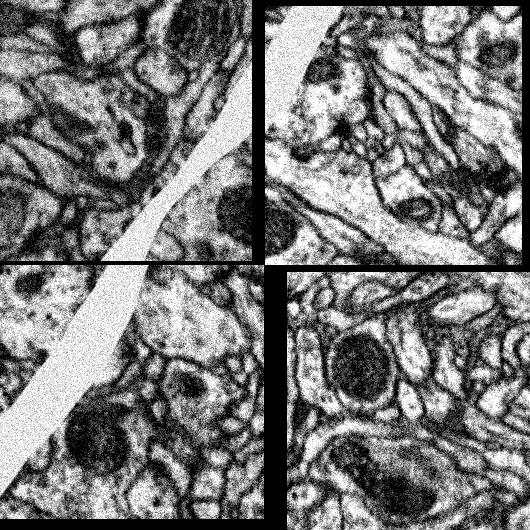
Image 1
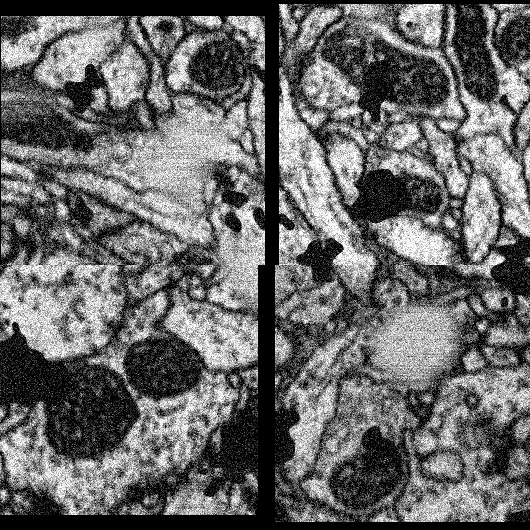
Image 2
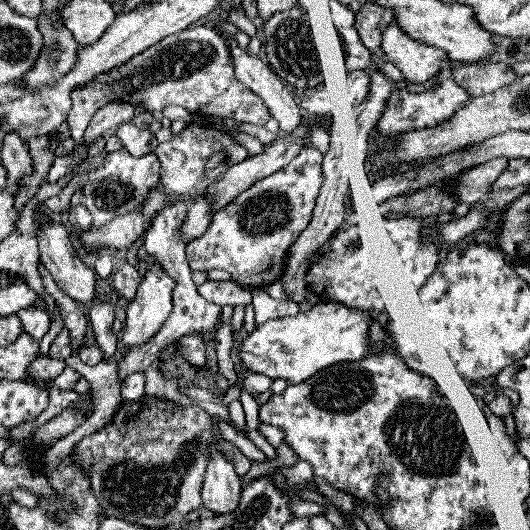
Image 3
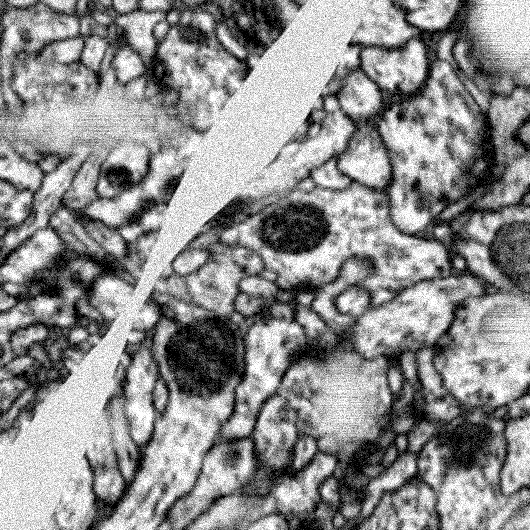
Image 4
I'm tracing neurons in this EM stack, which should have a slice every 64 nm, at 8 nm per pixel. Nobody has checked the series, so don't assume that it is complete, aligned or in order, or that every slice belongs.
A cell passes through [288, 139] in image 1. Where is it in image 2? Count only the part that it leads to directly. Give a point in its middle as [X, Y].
[364, 61]

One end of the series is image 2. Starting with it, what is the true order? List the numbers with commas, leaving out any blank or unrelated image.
2, 3, 1, 4

